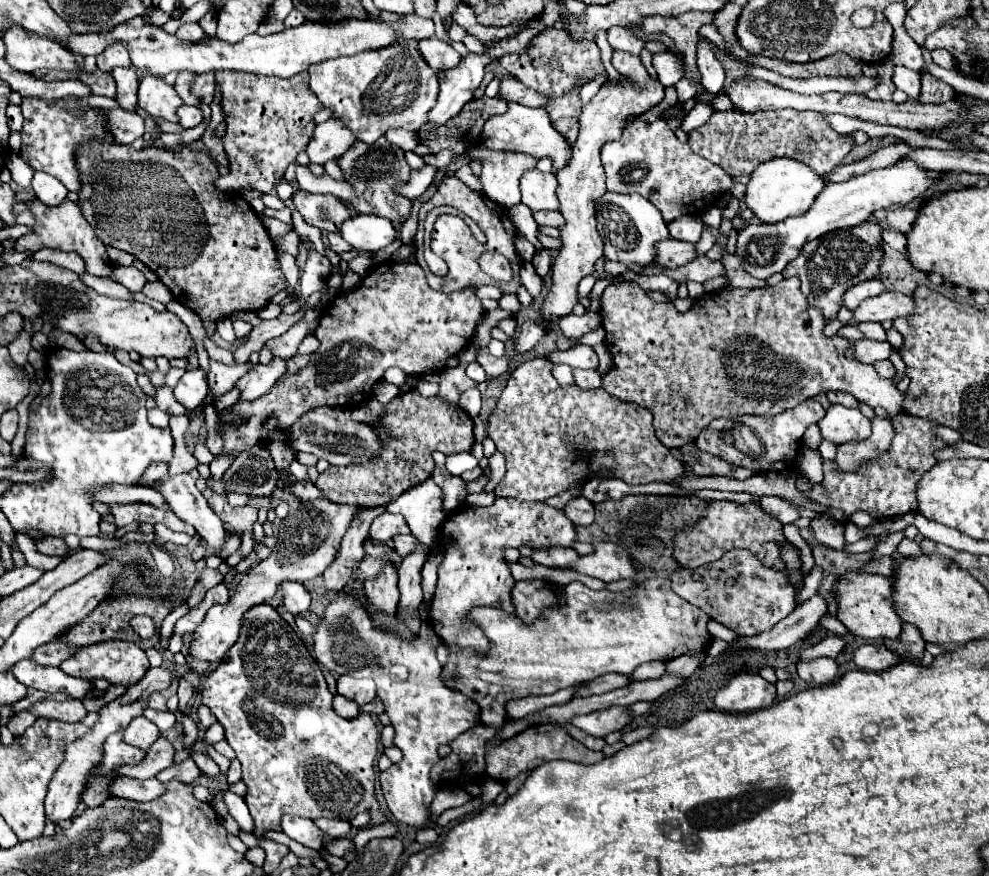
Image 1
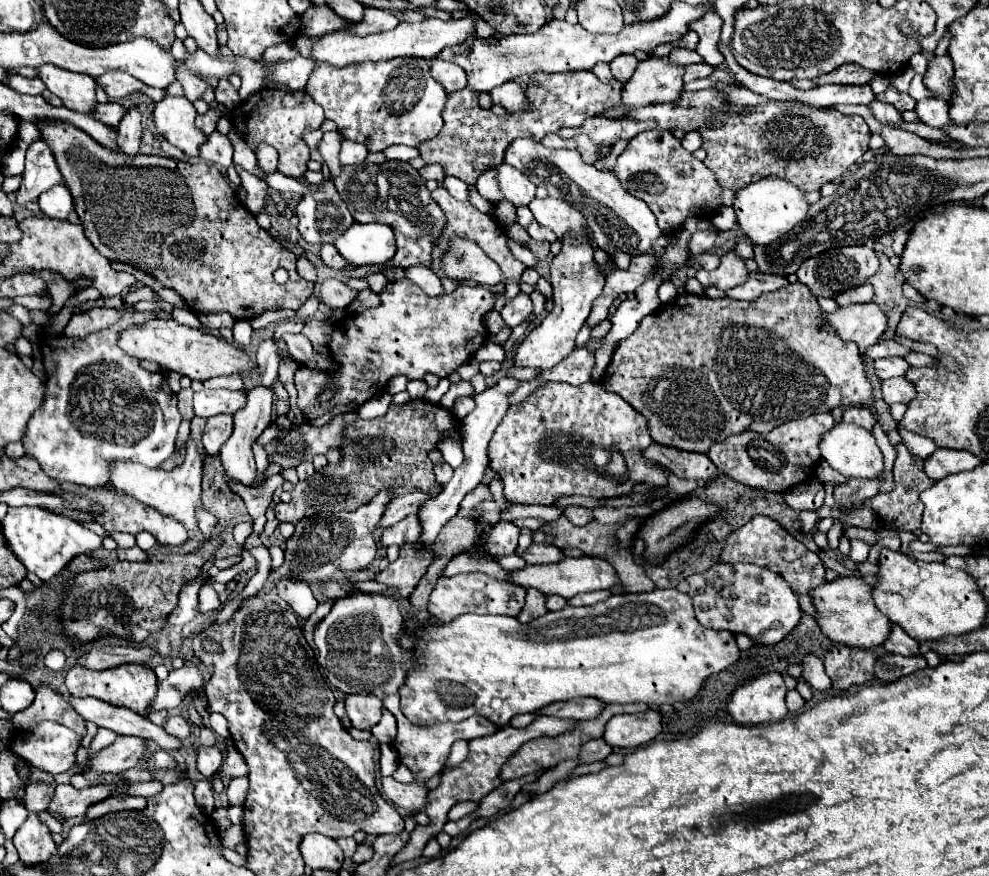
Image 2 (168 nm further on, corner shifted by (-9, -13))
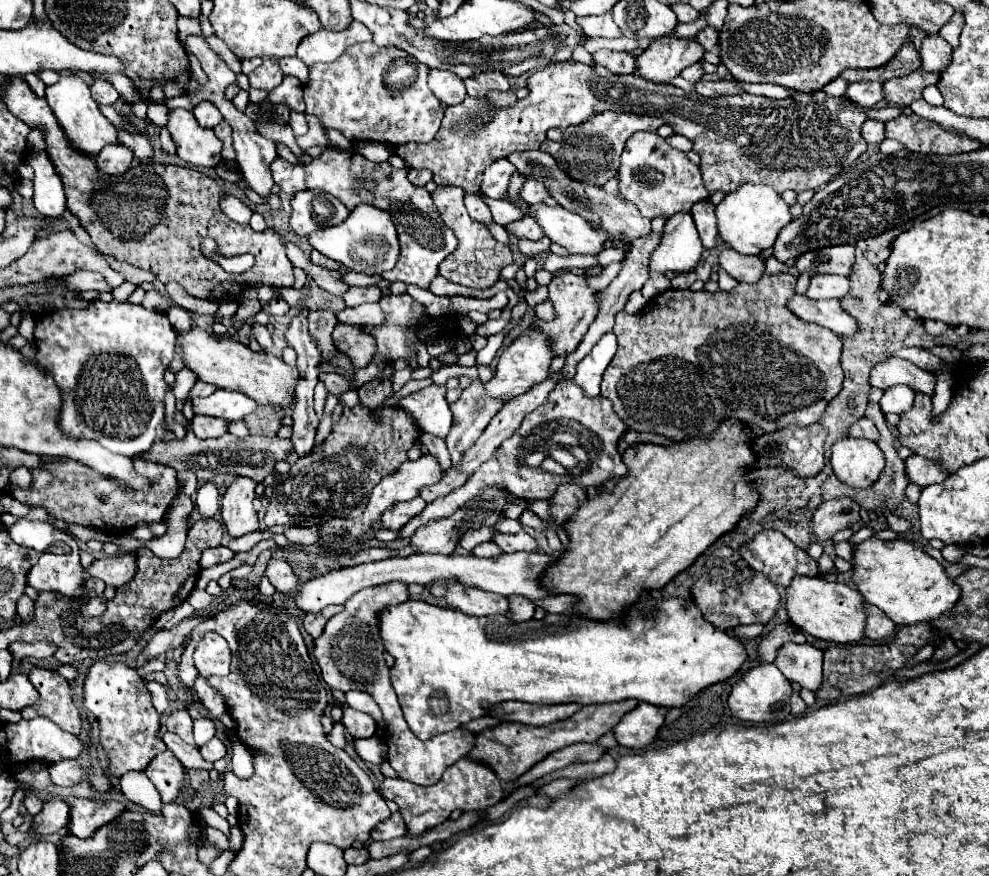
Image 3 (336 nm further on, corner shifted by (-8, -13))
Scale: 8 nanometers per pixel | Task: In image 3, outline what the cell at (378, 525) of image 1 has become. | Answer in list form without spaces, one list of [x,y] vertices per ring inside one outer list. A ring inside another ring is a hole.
[[[414,498],[410,502],[398,502],[394,504],[392,508],[388,508],[384,514],[382,514],[382,528],[386,530],[392,530],[392,532],[400,532],[408,520],[412,520],[414,516],[418,516],[418,512],[422,512],[422,508],[426,506],[426,502],[422,498]]]

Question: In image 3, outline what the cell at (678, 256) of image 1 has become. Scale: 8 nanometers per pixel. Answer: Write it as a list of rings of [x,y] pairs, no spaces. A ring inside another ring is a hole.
[[[592,266],[592,268],[586,270],[584,276],[564,272],[564,274],[554,276],[554,280],[548,284],[548,290],[550,290],[548,300],[554,304],[556,318],[552,322],[542,322],[542,320],[536,318],[532,322],[532,326],[540,326],[544,332],[550,334],[552,348],[554,348],[556,356],[572,352],[580,344],[582,336],[586,334],[586,328],[590,328],[590,324],[596,320],[596,314],[600,310],[600,298],[598,298],[598,292],[588,286],[588,278],[596,276],[596,274],[602,274],[602,270],[604,270],[602,266]]]

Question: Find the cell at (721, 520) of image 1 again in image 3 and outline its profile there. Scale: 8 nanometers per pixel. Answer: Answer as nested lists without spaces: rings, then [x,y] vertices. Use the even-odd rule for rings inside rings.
[[[774,530],[758,532],[758,536],[754,536],[754,540],[740,546],[740,556],[746,560],[746,564],[752,570],[762,572],[770,580],[774,580],[774,584],[780,584],[784,588],[790,586],[790,580],[794,576],[818,576],[818,562],[814,558],[810,558],[808,552],[800,550],[794,542],[786,540],[786,536],[782,536],[782,532],[774,532]]]

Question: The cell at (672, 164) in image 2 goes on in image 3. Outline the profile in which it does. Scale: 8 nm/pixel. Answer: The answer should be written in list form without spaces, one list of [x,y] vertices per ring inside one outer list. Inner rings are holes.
[[[636,132],[626,142],[620,156],[618,168],[620,192],[638,206],[640,214],[646,218],[670,218],[676,212],[690,212],[698,200],[706,200],[710,192],[704,186],[700,166],[696,166],[684,152],[678,152],[666,144],[656,132]]]

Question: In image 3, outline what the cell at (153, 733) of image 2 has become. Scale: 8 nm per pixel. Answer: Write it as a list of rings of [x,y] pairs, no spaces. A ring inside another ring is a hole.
[[[167,731],[163,735],[162,741],[169,750],[174,752],[174,756],[176,756],[186,768],[204,768],[204,770],[212,770],[212,764],[202,760],[198,748],[186,744],[178,734]]]

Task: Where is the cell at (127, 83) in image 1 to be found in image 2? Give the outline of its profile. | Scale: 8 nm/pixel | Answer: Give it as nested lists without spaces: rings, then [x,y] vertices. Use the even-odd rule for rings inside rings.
[[[129,108],[123,124],[119,124],[117,132],[117,152],[135,156],[139,152],[141,142],[141,114],[137,108]]]

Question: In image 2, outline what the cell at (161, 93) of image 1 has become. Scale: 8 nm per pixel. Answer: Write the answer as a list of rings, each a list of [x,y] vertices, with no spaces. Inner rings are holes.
[[[167,96],[165,100],[157,102],[153,112],[157,132],[191,158],[199,156],[199,146],[207,140],[207,136],[199,132],[193,124],[195,116],[197,112],[185,96]]]

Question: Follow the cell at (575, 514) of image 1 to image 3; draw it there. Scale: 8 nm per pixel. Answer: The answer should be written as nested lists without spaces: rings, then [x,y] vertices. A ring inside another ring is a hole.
[[[576,484],[558,486],[556,494],[550,500],[550,514],[558,524],[566,524],[566,520],[580,508],[580,502],[586,500],[586,490]]]

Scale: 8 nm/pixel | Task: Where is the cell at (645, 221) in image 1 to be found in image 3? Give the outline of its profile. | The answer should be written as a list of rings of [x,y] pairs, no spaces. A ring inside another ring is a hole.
[[[532,150],[532,152],[514,152],[508,156],[508,160],[516,166],[516,170],[526,178],[526,180],[542,180],[542,184],[546,184],[546,188],[550,188],[550,196],[564,208],[578,212],[580,216],[584,216],[594,228],[602,228],[604,232],[608,232],[610,240],[616,238],[620,240],[620,236],[626,238],[626,242],[634,242],[638,236],[646,236],[650,234],[650,220],[646,220],[638,208],[634,208],[634,204],[630,204],[630,200],[626,200],[620,192],[610,194],[606,192],[602,186],[598,184],[586,184],[586,182],[578,182],[570,176],[566,176],[566,172],[558,166],[558,162],[542,150]]]

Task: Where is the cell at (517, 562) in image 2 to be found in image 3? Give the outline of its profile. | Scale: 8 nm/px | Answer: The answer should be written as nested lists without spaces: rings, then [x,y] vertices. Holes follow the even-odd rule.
[[[482,542],[480,546],[476,546],[472,550],[472,554],[480,556],[480,558],[492,558],[492,556],[498,556],[498,552],[502,552],[502,548],[498,548],[494,542]]]

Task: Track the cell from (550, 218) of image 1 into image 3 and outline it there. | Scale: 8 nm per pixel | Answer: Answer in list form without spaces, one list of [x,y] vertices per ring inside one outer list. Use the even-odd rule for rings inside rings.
[[[526,216],[522,220],[516,220],[516,222],[508,224],[506,230],[516,234],[518,238],[526,238],[526,240],[540,240],[542,238],[542,228],[538,228],[538,224],[532,216]]]

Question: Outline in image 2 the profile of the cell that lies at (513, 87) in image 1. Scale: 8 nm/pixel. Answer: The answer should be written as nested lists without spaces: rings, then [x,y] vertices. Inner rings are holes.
[[[513,80],[501,84],[499,88],[489,90],[489,96],[491,96],[493,104],[501,104],[503,108],[507,108],[507,112],[523,112],[525,90]]]

